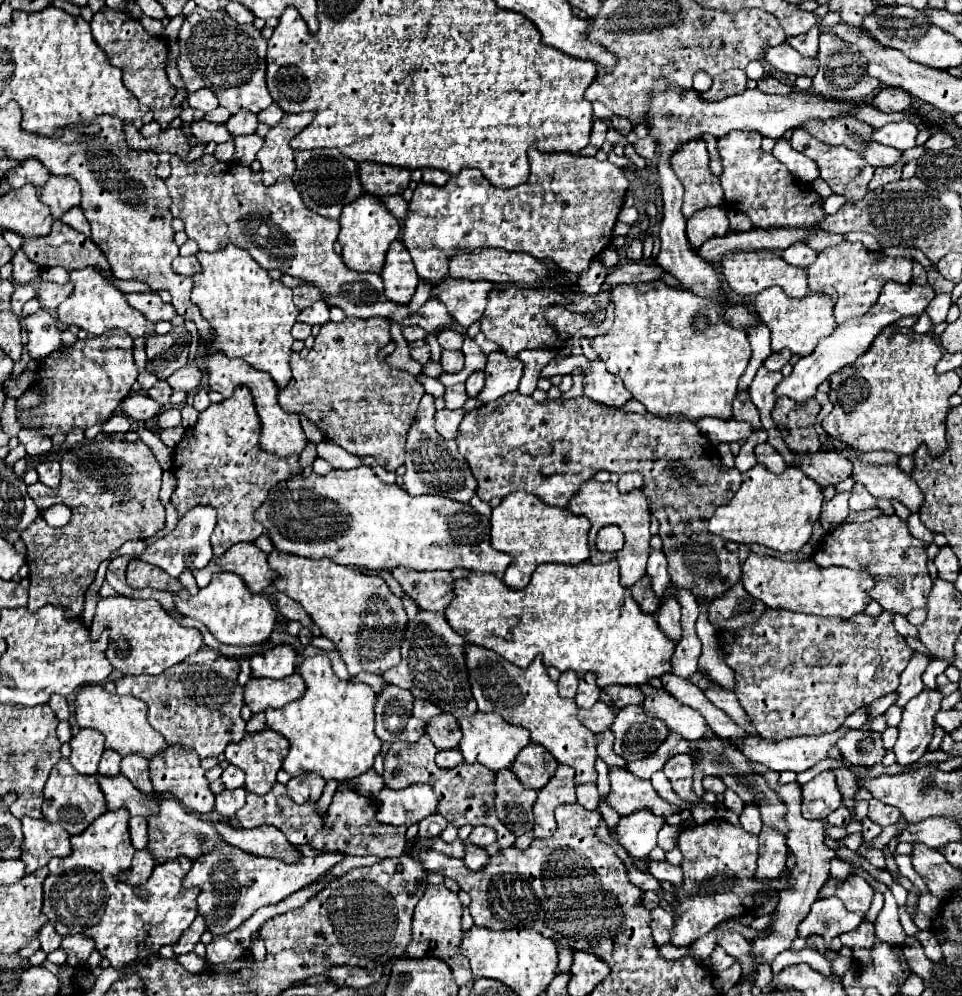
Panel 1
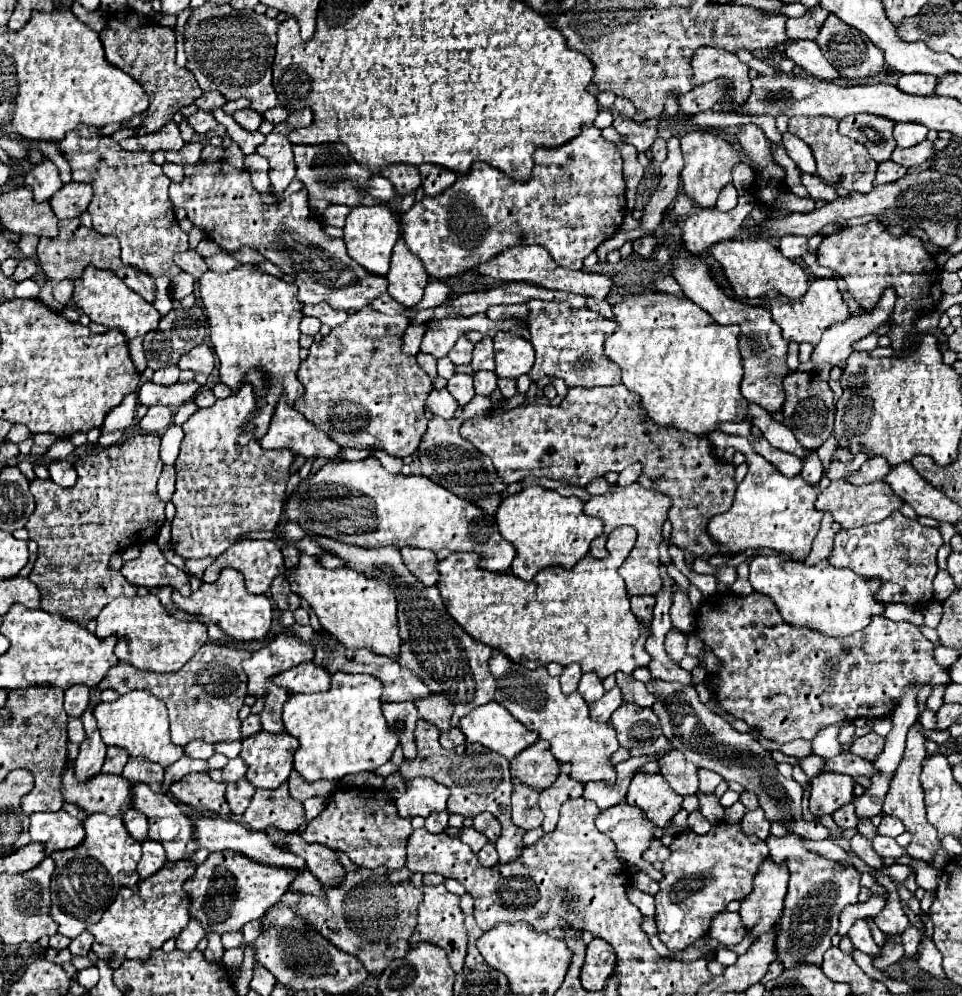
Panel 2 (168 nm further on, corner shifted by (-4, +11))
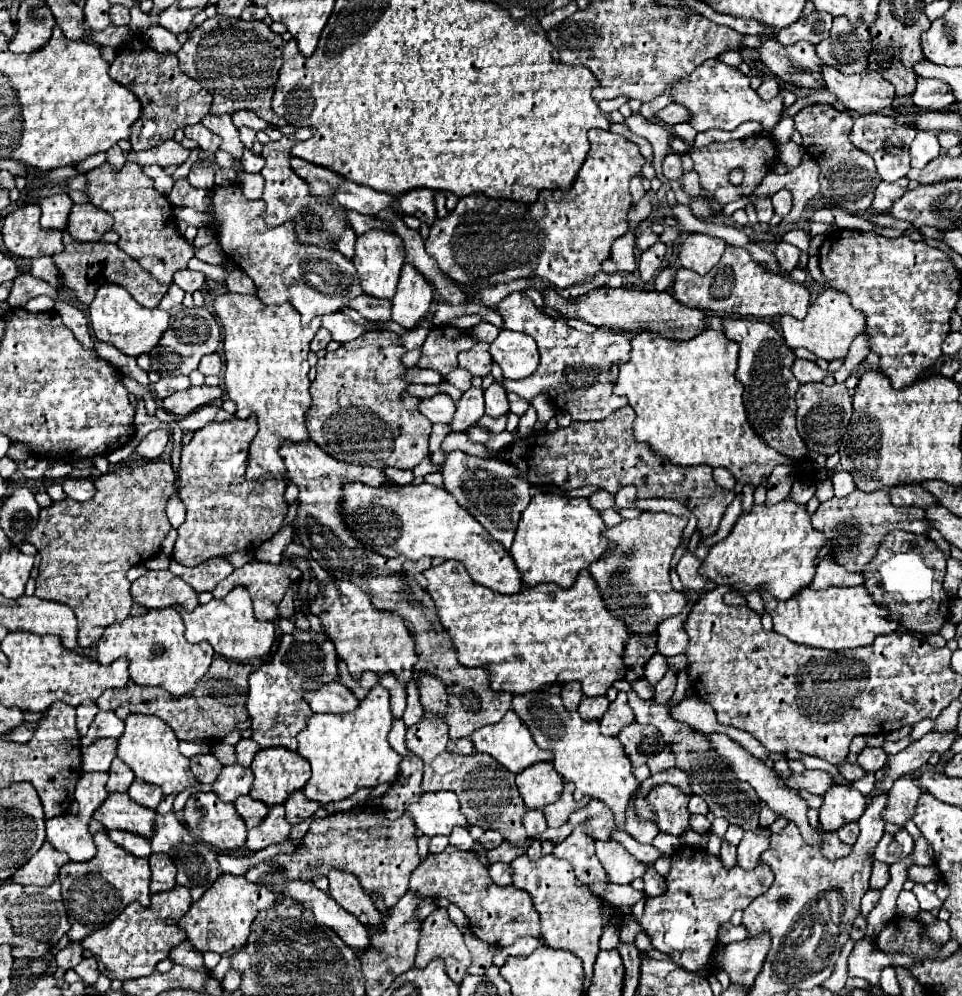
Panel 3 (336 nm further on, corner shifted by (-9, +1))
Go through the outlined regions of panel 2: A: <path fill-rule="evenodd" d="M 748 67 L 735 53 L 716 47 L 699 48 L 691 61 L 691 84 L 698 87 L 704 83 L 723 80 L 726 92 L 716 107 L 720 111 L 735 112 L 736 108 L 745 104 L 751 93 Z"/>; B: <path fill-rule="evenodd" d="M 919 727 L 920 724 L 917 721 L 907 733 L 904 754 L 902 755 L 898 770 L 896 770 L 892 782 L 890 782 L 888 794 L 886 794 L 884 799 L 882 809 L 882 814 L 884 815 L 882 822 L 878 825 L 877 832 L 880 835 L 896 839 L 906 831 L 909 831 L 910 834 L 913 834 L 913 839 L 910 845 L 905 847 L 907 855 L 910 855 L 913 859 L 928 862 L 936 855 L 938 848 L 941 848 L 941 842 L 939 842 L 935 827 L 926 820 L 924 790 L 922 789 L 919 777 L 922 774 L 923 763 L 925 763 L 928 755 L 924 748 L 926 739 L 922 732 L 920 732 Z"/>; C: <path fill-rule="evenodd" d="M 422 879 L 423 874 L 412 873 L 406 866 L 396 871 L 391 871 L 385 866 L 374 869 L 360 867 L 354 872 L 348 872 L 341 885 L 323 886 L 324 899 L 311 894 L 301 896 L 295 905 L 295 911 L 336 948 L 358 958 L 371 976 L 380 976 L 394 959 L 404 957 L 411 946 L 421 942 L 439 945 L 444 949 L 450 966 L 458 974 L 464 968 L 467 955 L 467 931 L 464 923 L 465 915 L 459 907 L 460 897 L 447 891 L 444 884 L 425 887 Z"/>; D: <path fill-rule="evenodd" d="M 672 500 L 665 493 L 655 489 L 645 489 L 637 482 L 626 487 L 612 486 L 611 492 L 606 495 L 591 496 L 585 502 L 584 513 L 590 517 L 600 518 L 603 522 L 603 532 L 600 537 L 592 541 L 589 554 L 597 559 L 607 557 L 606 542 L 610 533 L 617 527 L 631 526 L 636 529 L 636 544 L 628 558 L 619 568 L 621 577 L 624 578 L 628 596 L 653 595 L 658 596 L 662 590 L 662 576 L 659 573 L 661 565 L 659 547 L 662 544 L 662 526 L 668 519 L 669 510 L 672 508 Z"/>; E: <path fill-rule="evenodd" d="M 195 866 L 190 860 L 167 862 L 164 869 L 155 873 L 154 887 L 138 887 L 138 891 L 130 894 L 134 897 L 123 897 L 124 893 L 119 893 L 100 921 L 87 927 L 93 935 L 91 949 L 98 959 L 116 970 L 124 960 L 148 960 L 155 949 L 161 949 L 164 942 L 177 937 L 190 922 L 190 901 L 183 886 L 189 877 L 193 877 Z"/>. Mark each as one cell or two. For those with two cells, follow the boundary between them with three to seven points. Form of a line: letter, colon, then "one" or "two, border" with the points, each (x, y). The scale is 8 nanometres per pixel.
A: one
B: two, border (884, 814), (895, 816), (906, 830)
C: two, border (425, 887), (416, 910), (416, 924), (409, 936), (408, 942), (410, 946)
D: one
E: one

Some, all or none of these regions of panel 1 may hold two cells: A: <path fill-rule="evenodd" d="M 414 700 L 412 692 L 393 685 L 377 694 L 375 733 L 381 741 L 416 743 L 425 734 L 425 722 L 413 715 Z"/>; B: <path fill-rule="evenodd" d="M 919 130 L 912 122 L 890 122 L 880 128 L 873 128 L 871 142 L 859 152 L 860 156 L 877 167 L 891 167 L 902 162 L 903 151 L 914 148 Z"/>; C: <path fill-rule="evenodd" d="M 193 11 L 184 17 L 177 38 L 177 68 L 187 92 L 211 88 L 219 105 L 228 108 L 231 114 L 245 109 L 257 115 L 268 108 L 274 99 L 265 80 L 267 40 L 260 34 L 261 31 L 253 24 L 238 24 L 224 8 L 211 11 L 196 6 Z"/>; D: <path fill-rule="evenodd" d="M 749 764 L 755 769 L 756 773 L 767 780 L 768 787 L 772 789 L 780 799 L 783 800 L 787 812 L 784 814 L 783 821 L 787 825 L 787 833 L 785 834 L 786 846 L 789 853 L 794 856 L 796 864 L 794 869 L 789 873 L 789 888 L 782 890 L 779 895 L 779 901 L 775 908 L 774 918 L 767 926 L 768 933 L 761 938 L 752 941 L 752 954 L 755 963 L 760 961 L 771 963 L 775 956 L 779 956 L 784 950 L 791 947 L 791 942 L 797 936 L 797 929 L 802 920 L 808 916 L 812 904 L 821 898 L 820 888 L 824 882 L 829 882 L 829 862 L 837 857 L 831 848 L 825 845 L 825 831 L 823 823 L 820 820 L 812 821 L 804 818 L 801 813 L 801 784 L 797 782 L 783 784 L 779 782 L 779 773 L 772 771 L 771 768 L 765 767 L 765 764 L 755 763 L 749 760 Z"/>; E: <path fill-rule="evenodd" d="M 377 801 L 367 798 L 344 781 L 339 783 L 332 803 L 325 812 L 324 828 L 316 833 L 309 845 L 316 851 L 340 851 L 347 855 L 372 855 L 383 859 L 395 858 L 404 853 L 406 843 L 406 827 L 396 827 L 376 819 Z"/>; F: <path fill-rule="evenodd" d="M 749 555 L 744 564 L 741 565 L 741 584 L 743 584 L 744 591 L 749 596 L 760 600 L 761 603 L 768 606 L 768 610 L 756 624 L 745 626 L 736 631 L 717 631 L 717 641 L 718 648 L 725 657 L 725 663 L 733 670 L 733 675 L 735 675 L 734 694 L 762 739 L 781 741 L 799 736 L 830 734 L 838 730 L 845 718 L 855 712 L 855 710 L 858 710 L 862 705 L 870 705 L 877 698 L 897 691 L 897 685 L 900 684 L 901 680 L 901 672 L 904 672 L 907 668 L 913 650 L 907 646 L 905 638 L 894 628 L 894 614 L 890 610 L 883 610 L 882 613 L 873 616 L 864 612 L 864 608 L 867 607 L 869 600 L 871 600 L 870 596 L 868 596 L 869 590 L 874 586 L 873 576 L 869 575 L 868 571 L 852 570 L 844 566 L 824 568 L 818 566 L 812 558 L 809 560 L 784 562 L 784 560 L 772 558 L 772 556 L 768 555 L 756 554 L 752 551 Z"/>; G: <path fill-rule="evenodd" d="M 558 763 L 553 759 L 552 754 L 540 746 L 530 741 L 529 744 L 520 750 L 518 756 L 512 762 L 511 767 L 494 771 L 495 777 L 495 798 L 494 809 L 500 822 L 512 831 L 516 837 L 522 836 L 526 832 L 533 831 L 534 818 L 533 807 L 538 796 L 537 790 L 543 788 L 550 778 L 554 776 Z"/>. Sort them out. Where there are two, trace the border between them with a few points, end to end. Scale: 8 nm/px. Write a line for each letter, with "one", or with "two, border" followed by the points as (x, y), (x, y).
A: one
B: two, border (871, 141), (884, 143), (902, 151)
C: one
D: one
E: one
F: two, border (768, 608), (839, 618), (849, 618), (856, 612), (863, 611)
G: two, border (511, 767), (511, 771), (526, 786), (536, 790)

